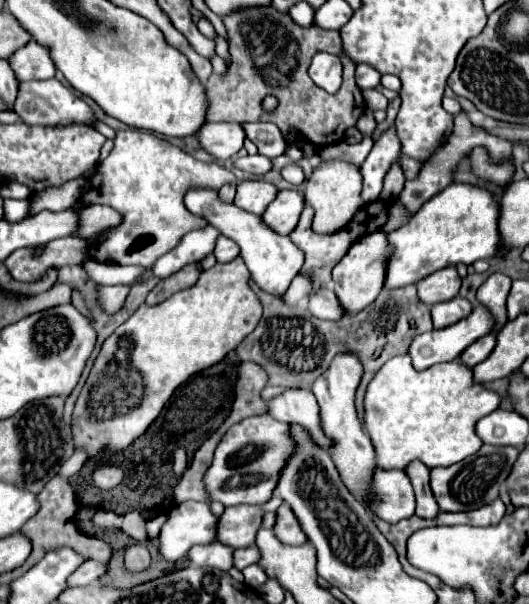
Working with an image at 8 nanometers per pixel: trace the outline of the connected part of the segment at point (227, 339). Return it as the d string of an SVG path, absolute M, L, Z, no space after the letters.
M242 257L230 263L216 263L212 269L200 273L198 281L190 289L182 289L158 305L140 305L136 313L122 323L102 345L102 351L90 371L90 377L76 401L72 433L76 445L84 445L90 457L100 455L102 449L118 453L132 445L160 415L170 401L176 387L180 387L192 375L222 361L262 317L262 305L256 293L250 289L250 273Z

